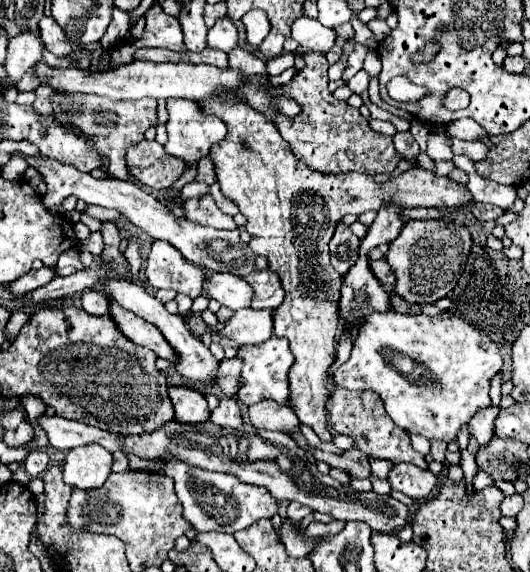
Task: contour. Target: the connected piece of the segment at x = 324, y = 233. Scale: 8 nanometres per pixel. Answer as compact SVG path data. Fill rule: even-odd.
M218 93L208 95L200 107L204 115L216 115L228 123L228 137L216 143L210 151L216 181L220 183L224 197L236 203L246 217L246 231L252 235L252 241L248 243L250 249L256 255L268 257L268 267L280 275L286 291L284 303L274 309L274 335L286 337L296 355L290 371L290 405L300 423L310 425L322 441L330 441L332 433L326 429L324 403L330 397L326 383L338 337L336 303L340 299L342 279L342 275L330 267L328 253L328 241L336 223L346 213L360 215L388 205L462 207L474 199L464 185L450 183L450 177L440 177L422 167L408 169L384 183L376 183L374 175L358 171L346 175L320 175L292 155L276 125L252 109L246 99L232 93Z

